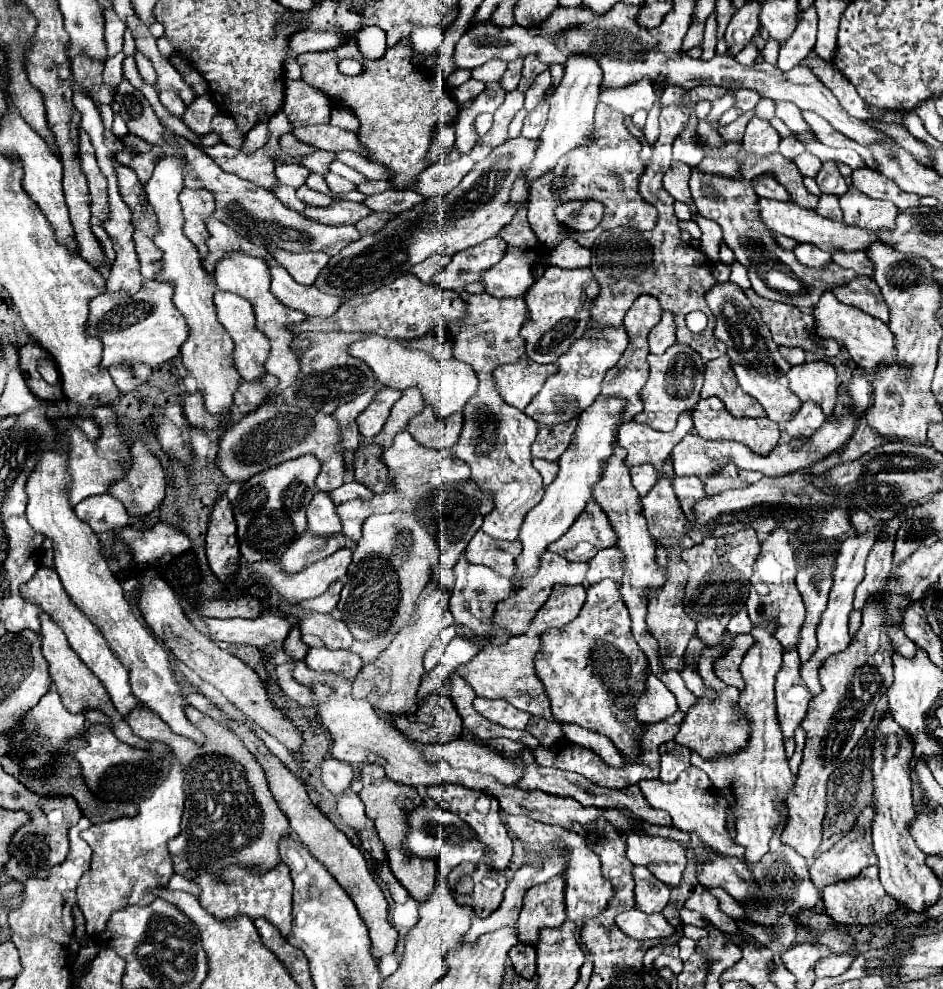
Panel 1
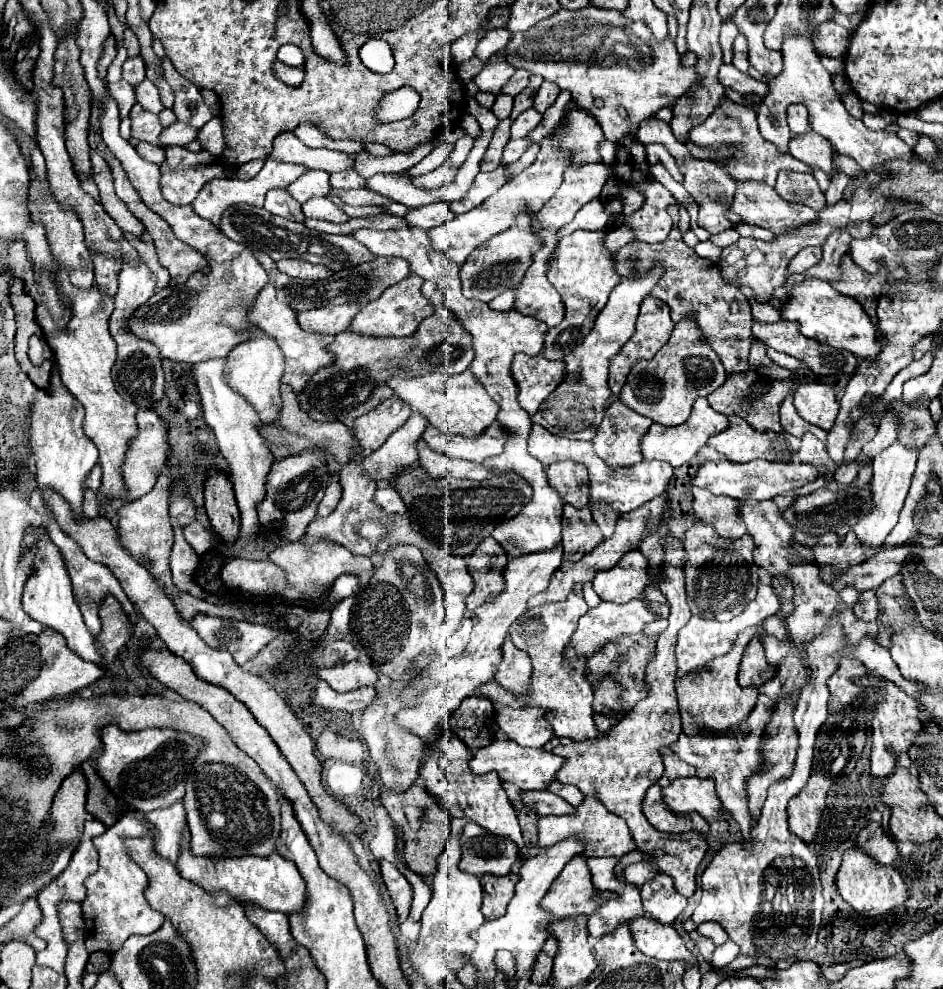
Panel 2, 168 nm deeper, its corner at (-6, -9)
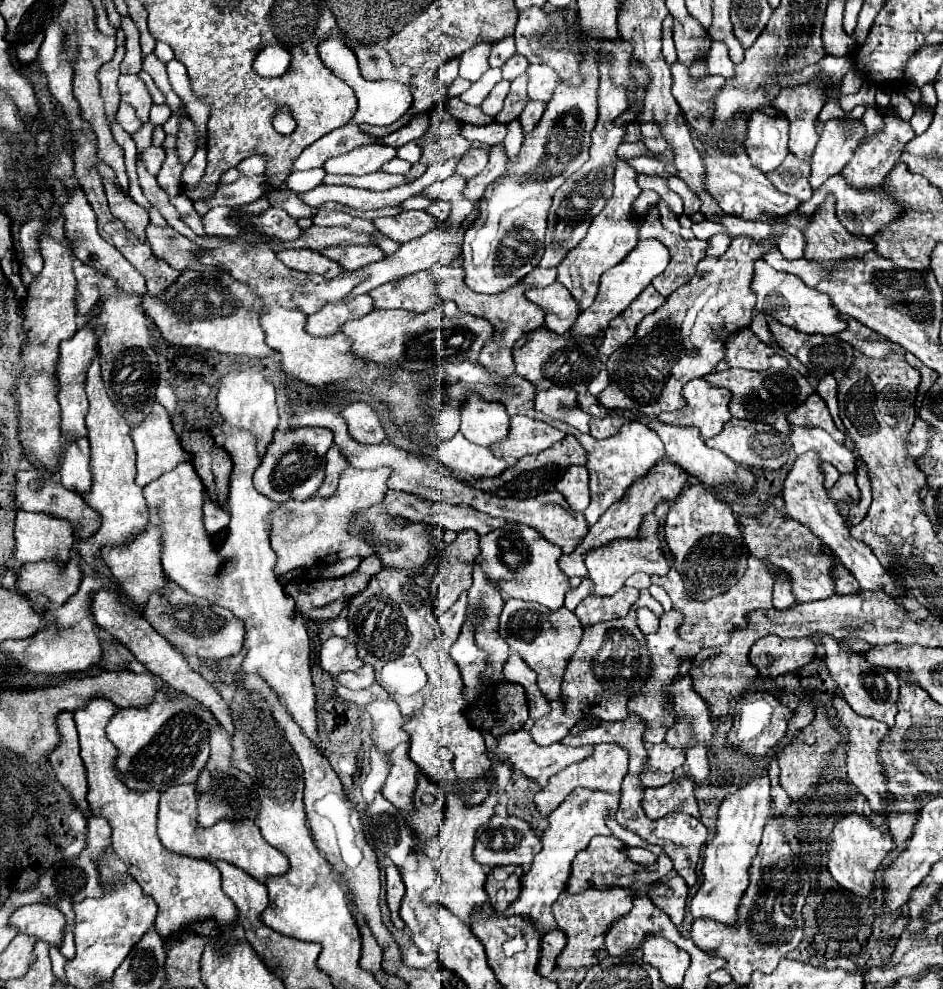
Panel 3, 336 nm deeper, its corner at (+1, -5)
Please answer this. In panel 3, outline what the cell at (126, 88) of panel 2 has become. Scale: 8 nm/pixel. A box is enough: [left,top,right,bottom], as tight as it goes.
[111,120,151,209]

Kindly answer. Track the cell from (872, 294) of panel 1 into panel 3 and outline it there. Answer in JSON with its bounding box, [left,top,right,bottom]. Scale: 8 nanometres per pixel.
[805,195,875,265]

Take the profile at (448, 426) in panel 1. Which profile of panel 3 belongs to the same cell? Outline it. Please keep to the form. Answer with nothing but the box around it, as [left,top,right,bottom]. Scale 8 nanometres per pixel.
[491,415,565,461]

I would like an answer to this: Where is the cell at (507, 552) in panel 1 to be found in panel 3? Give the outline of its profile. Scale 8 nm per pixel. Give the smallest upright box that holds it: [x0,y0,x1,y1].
[431,529,481,617]

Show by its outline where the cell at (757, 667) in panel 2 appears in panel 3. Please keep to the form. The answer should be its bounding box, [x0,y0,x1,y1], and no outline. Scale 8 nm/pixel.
[749,635,815,677]

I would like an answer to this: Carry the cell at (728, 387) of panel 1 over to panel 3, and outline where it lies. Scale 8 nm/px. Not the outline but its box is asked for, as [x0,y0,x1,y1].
[705,367,813,433]

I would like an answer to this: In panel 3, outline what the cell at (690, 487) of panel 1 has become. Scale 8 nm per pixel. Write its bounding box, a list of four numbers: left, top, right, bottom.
[739,505,835,603]

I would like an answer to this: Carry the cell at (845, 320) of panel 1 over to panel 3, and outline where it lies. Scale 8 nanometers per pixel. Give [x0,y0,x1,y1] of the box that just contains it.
[753,259,847,335]

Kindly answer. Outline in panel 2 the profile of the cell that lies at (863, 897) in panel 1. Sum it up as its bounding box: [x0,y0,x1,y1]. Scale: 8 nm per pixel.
[836,843,908,917]

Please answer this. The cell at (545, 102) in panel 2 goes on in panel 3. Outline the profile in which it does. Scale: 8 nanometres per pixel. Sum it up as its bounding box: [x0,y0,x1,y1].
[527,65,559,101]

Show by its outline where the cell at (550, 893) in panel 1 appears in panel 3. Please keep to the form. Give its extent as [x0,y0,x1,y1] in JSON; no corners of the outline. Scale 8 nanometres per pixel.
[563,837,673,893]

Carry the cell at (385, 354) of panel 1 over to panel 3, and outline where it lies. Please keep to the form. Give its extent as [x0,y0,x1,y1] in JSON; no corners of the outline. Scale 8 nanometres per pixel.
[459,391,509,447]

